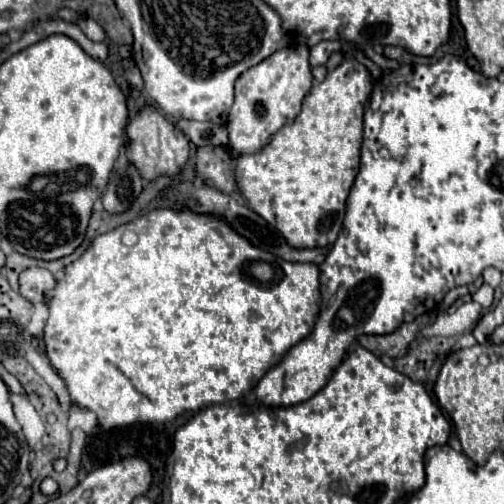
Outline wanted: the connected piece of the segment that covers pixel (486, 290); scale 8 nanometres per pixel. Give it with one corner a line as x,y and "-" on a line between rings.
484,283
476,293
472,293
472,299
476,303
480,303
484,309
488,309
492,305
492,299
494,299
494,289
488,283

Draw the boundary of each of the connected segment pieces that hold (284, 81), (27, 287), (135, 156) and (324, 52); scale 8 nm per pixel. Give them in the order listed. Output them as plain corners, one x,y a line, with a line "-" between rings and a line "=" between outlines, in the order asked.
292,45
276,51
274,55
270,55
270,59
264,59
250,71
242,73
236,81
236,101
230,109
230,147
246,155
262,151
262,147
268,145
276,131
280,131
284,125
290,125
298,117
312,81
314,77
310,73
306,45
=
30,267
20,275
20,293
30,303
44,303
44,293
56,287
56,277
48,269
=
144,107
142,113
138,113
128,123
128,145
126,145
126,157
128,161
138,169
140,177
152,181
160,175
178,175
180,169
186,165
190,157
190,141
184,137
180,129
172,121
168,121
164,115
160,115
152,107
=
320,41
314,47
310,47
310,65
318,67
324,65
330,57
330,53
340,49
340,41

